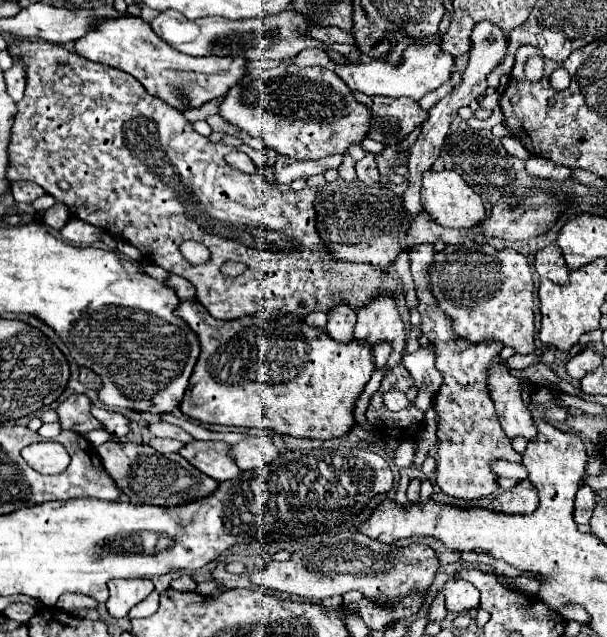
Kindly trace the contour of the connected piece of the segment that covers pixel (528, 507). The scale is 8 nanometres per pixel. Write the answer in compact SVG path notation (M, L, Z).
M523 480L519 486L499 494L493 500L493 510L503 514L531 514L537 506L539 506L539 498L529 480Z

